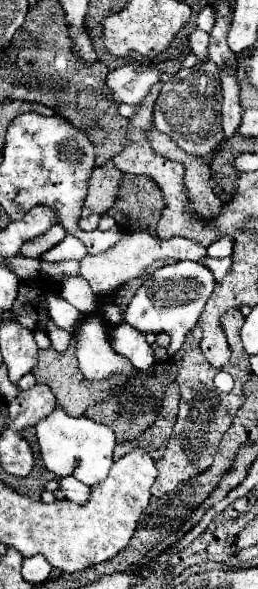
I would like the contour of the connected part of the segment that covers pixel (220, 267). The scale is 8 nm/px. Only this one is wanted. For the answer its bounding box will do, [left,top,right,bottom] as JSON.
[202,257,230,279]

